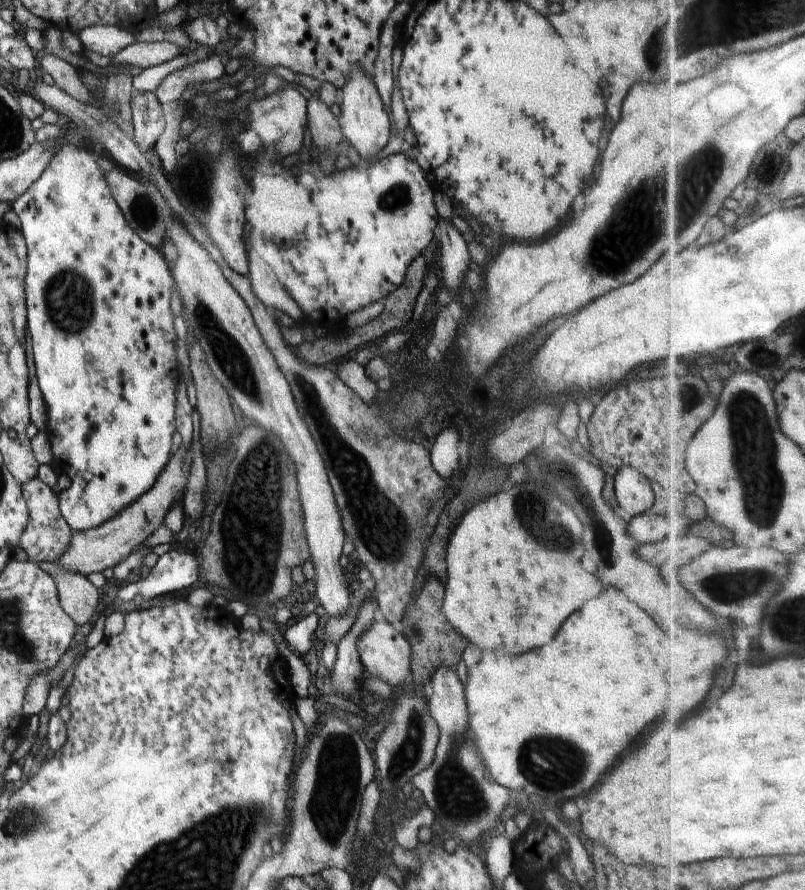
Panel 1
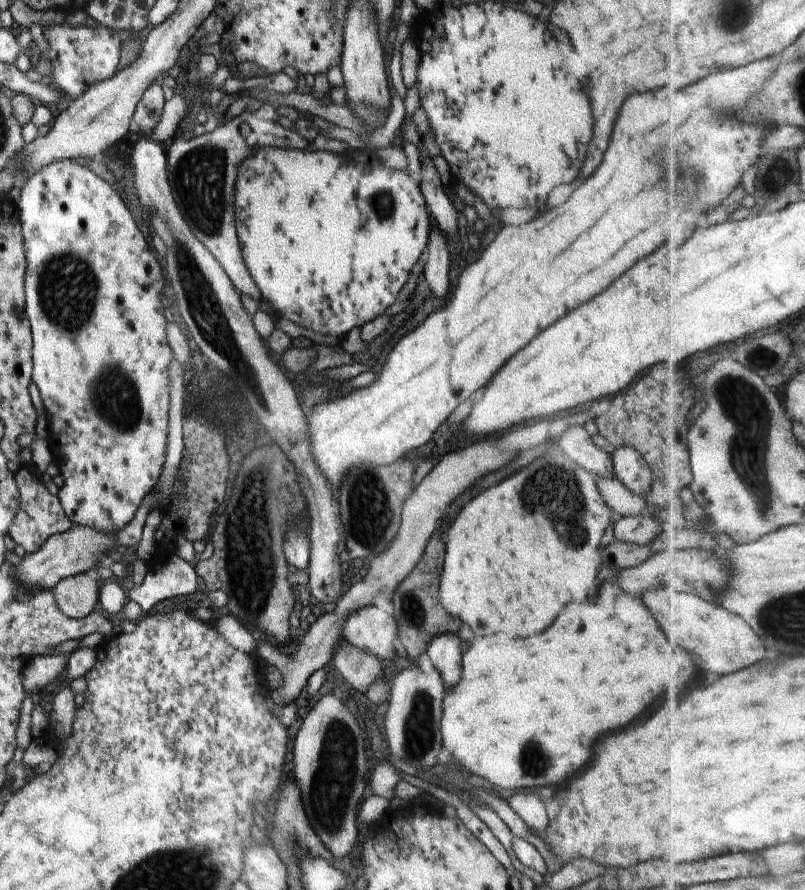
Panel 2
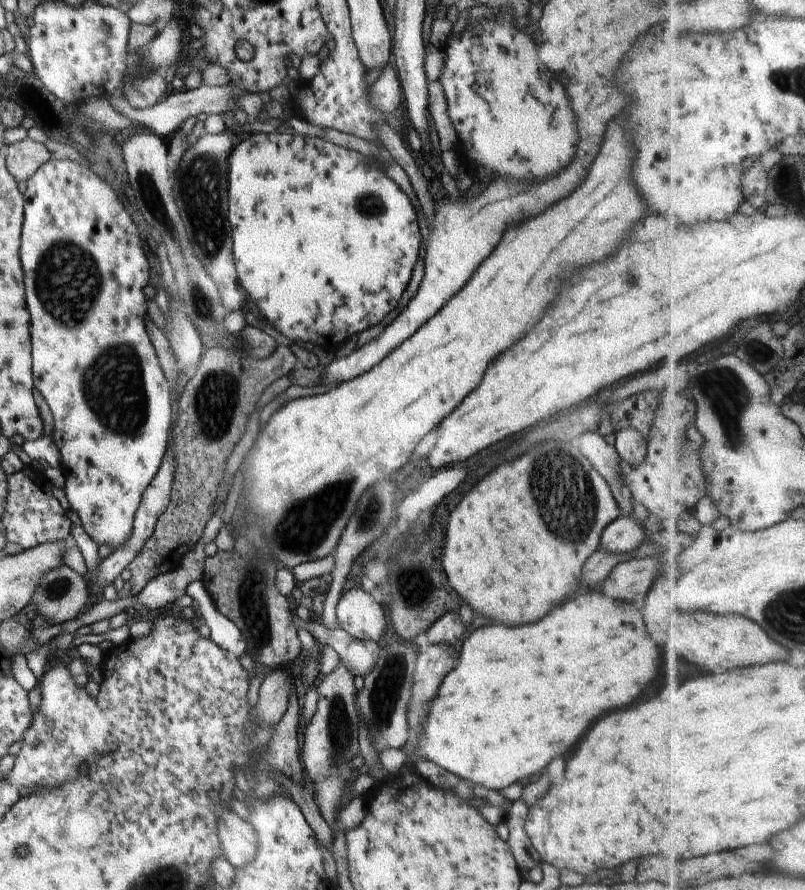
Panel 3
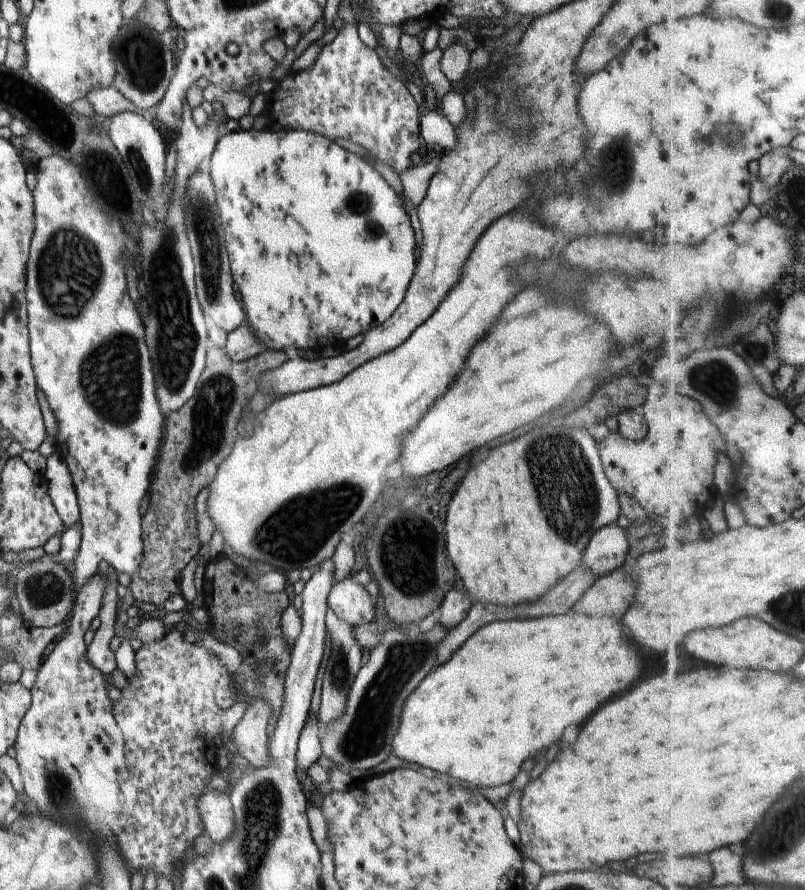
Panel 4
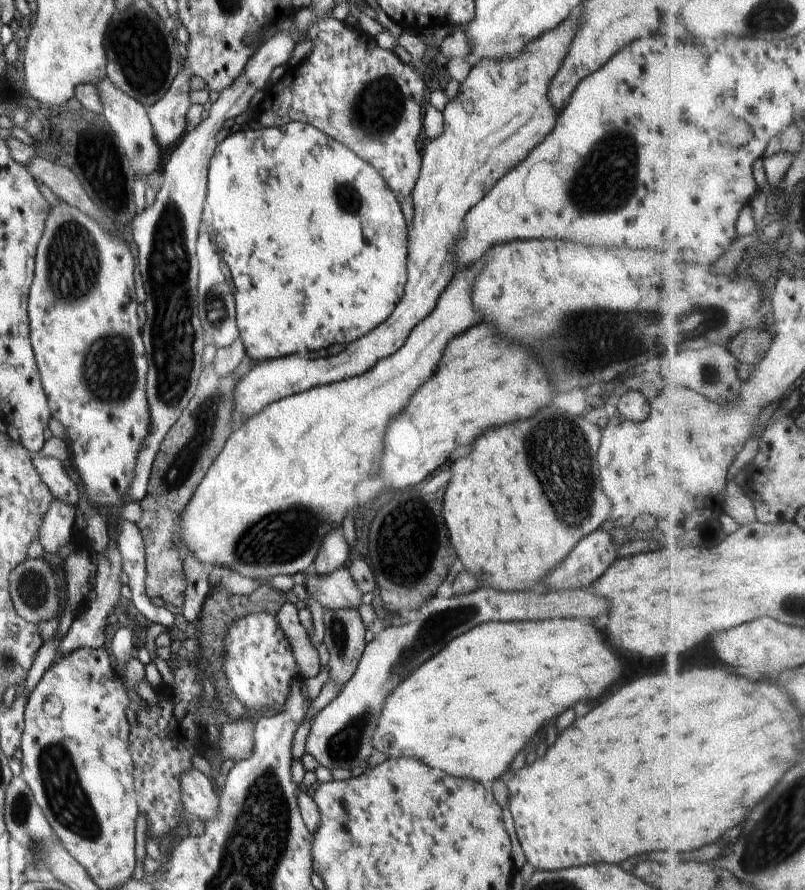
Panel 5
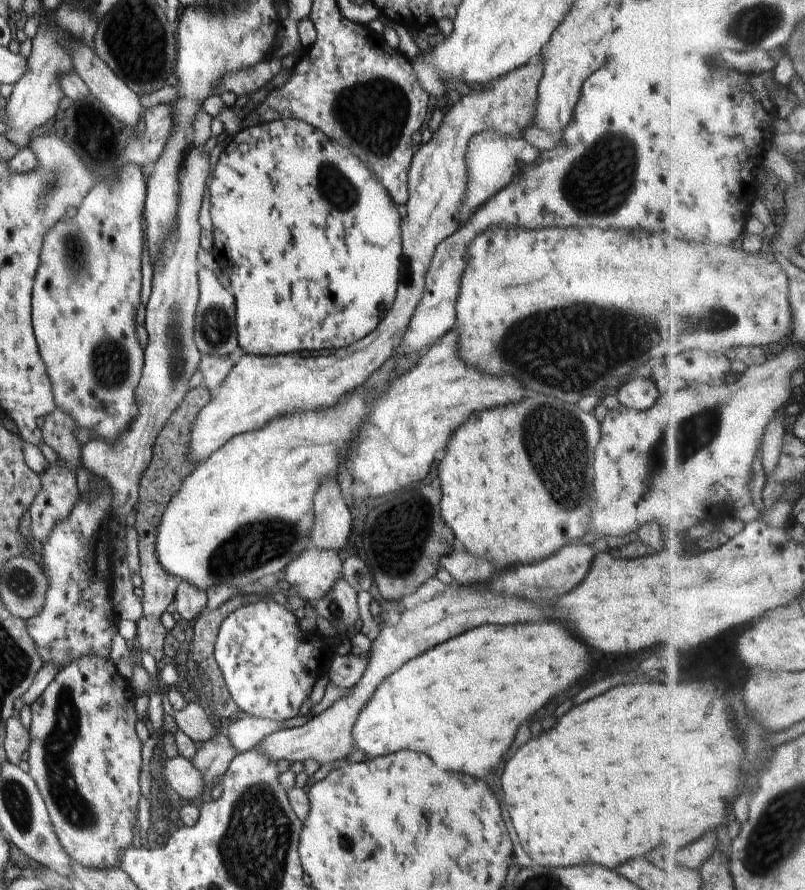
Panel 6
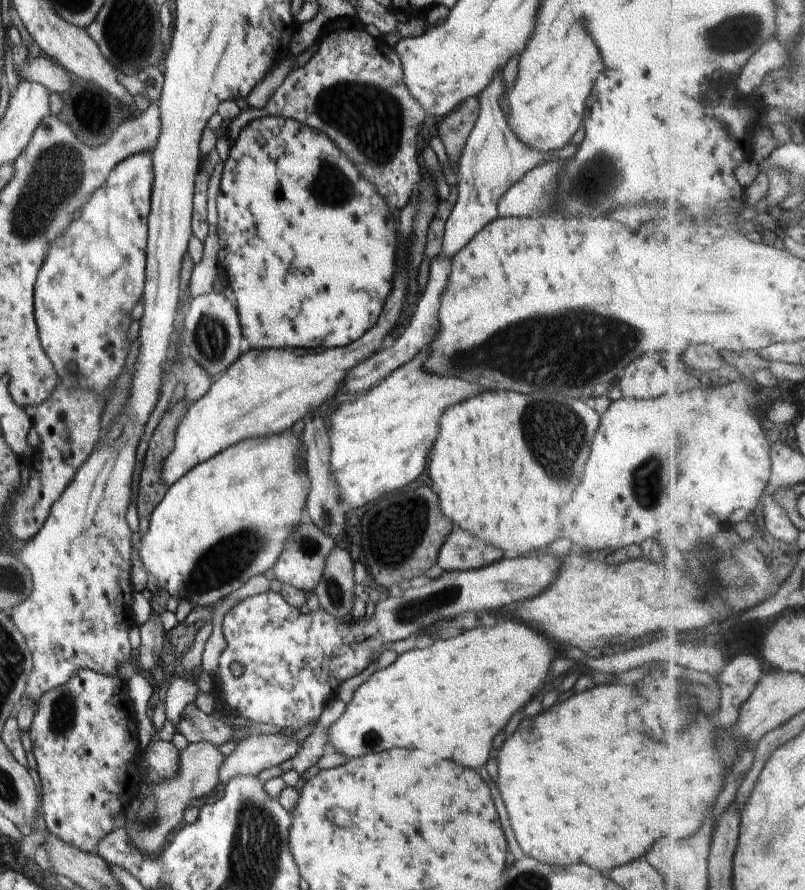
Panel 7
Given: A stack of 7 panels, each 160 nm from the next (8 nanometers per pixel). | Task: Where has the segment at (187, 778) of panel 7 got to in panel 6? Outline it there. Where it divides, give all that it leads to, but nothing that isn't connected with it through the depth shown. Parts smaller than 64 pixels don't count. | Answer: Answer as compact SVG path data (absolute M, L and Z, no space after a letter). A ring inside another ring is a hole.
M221 730L203 744L190 762L202 774L205 785L208 785L212 781L217 782L218 776L223 776L236 755L237 750L229 736Z

